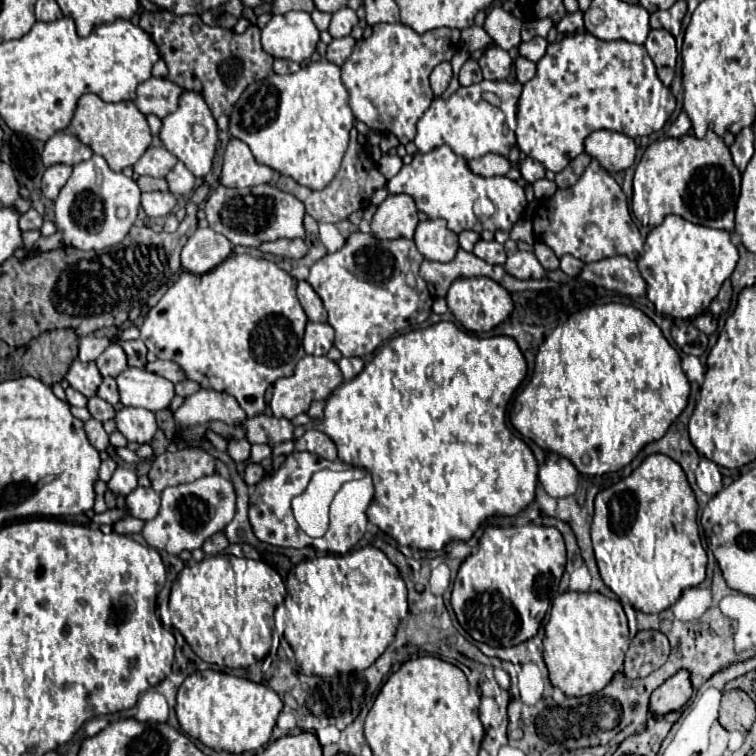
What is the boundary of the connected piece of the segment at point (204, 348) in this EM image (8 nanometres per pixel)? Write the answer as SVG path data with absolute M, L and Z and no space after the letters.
M231 255L205 275L183 271L159 303L147 313L141 325L141 339L159 359L175 361L187 379L205 389L229 393L239 401L247 415L259 415L267 407L265 391L277 379L291 377L299 359L305 357L301 341L307 315L299 305L295 285L297 281L273 261L255 259L251 255Z

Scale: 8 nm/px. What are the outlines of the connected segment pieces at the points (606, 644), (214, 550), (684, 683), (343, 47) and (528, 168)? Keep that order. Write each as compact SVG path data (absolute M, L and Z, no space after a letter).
M593 591L561 593L551 605L551 619L545 625L543 647L543 657L553 687L559 687L567 697L581 697L601 691L621 669L629 647L627 617L621 603Z
M215 533L215 535L203 545L203 551L205 551L205 555L217 555L217 553L221 553L227 545L229 545L227 537L225 537L223 533Z
M679 669L673 677L669 677L663 685L659 685L651 695L649 711L655 715L665 715L669 711L679 711L689 701L693 693L689 671Z
M341 37L341 39L333 39L329 45L327 45L327 55L325 59L329 63L335 63L335 65L343 65L343 61L351 55L355 47L355 39L353 37Z
M529 157L521 163L521 169L519 171L521 171L521 175L523 175L523 179L527 183L535 183L537 179L543 179L545 177L545 167L539 161L529 159Z

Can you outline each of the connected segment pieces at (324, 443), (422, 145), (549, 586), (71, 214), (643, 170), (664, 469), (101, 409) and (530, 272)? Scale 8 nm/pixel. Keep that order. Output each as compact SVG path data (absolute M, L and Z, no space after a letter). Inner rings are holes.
M307 429L305 435L295 441L295 449L309 451L309 453L315 453L315 455L319 455L323 459L331 459L331 461L337 459L335 443L323 431L317 431L317 429Z
M483 79L477 85L459 87L451 97L433 99L431 107L423 113L417 123L417 137L415 145L421 153L427 153L439 145L449 145L455 155L465 159L483 157L487 153L507 157L511 147L515 147L515 111L517 99L521 95L519 81L487 81ZM493 93L499 99L499 105L489 103L483 95Z
M527 523L521 526L487 527L479 539L479 551L467 557L457 573L451 607L459 625L481 643L513 647L531 639L553 597L565 569L565 543L555 527Z
M99 157L81 161L73 167L73 175L55 199L55 225L63 235L63 243L91 251L121 243L137 219L141 207L141 191L131 177L115 173Z
M707 131L707 135L703 139L697 139L693 135L683 135L677 139L667 137L661 141L653 141L645 149L645 153L635 169L635 177L633 177L631 209L633 209L635 217L643 225L649 225L649 227L657 227L667 215L673 213L673 215L679 215L685 221L691 221L697 225L733 231L739 187L741 187L741 173L731 159L729 147L723 143L723 139L719 135L715 135L715 131Z
M649 455L629 477L599 491L593 513L593 549L603 583L619 599L625 597L637 611L661 613L669 609L685 589L697 587L705 579L707 553L697 527L697 501L679 463L667 455Z
M91 397L87 403L87 409L89 409L91 417L97 421L107 421L107 419L115 417L115 409L107 401L103 401L101 397Z
M517 251L507 257L505 261L505 271L513 275L515 279L543 279L545 269L537 261L537 257L531 251Z

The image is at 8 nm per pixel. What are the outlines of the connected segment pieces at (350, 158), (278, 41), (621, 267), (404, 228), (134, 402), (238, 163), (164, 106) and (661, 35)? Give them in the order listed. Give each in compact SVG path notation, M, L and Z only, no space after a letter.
M351 129L351 139L349 139L349 147L345 151L345 157L341 161L341 169L323 191L307 189L303 185L299 185L297 181L293 181L291 177L279 177L277 187L285 193L295 195L305 205L307 215L311 215L317 223L337 223L337 221L343 221L349 213L353 213L357 209L365 209L369 205L371 195L377 189L381 189L385 183L387 183L387 179L377 171L371 153L357 143L357 129Z
M289 11L285 15L273 15L267 27L261 31L261 45L265 53L269 53L271 57L295 61L295 63L309 59L315 51L317 41L319 41L319 29L313 25L311 15L305 11Z
M609 257L595 263L587 263L579 275L583 281L595 283L609 291L617 291L629 297L641 297L647 291L647 283L641 277L637 263L627 257Z
M387 195L387 199L377 207L371 233L379 239L397 239L397 237L413 237L413 231L419 223L417 207L411 195Z
M129 367L117 377L119 397L125 407L143 407L149 411L167 409L171 399L175 397L173 383L163 379L161 375L149 373L147 369Z
M231 139L225 147L223 155L223 171L221 171L221 185L243 189L243 187L255 187L261 183L269 183L273 177L273 169L267 165L261 165L251 155L249 147L239 141Z
M151 77L137 87L135 105L143 115L153 113L159 119L163 119L167 113L175 111L177 99L181 93L183 93L183 89L175 83L171 83L169 79Z
M651 29L649 37L645 41L645 47L647 47L649 57L653 59L655 67L675 67L679 53L675 38L669 31Z

